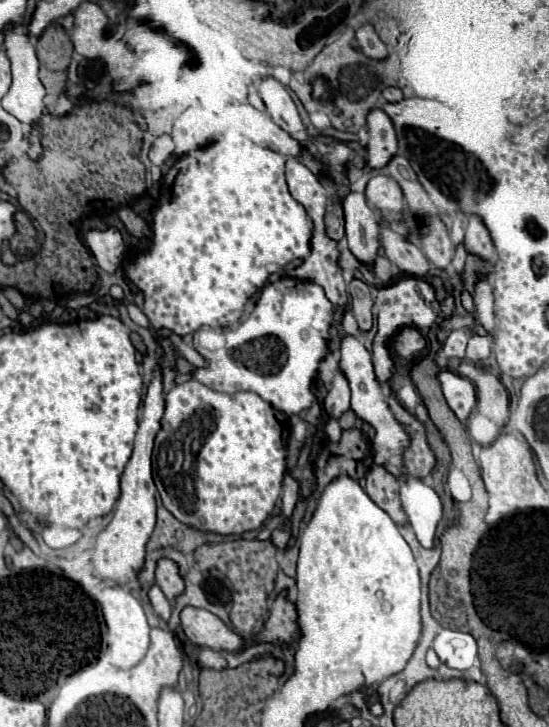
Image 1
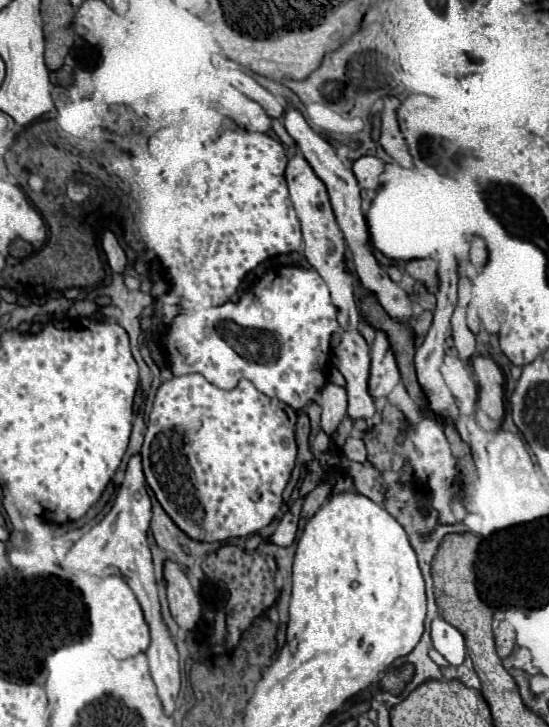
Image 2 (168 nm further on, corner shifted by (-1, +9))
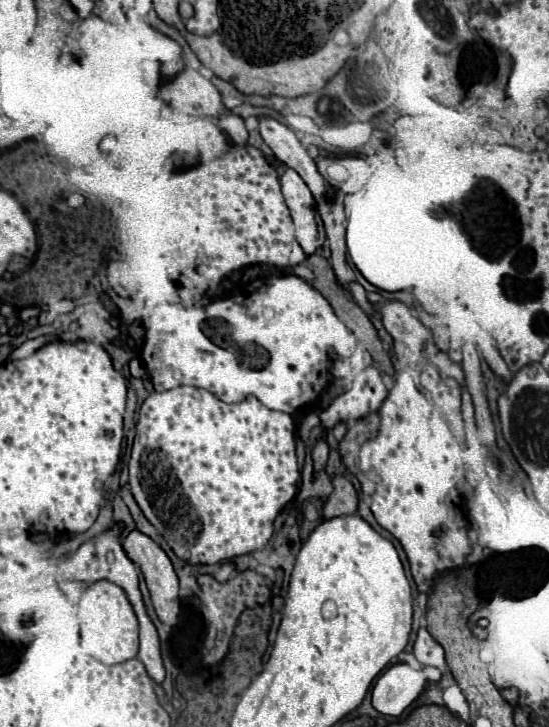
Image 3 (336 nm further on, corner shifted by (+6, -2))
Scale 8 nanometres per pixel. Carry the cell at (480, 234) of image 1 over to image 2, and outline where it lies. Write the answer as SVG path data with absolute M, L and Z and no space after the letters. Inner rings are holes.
M472 237L472 243L470 243L470 263L476 271L476 275L480 275L488 263L488 249L486 249L486 243L482 237Z

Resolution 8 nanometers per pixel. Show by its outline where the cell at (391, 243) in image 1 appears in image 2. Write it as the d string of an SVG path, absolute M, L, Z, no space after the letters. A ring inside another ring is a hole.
M410 259L404 263L404 271L418 281L424 281L426 287L436 291L436 261L434 259Z

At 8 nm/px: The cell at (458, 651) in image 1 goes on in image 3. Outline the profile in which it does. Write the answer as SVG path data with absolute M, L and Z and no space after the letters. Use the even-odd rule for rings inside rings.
M425 628L417 630L417 638L415 638L415 644L413 644L413 654L425 666L435 666L435 668L445 666L443 648L433 640L433 636Z

